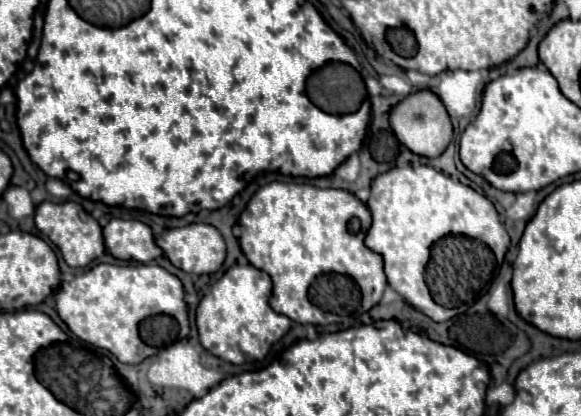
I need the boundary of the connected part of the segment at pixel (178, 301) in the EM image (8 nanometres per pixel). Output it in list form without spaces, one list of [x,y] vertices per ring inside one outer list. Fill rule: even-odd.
[[[96,264],[90,270],[78,274],[72,282],[62,282],[54,290],[54,300],[58,316],[80,340],[112,352],[120,362],[126,364],[138,364],[148,356],[152,356],[156,350],[150,346],[168,346],[176,342],[178,323],[179,333],[190,332],[182,282],[168,270],[160,268],[158,264],[136,264],[136,266]],[[138,322],[140,322],[140,336],[138,336]],[[140,338],[150,346],[142,346]]]

